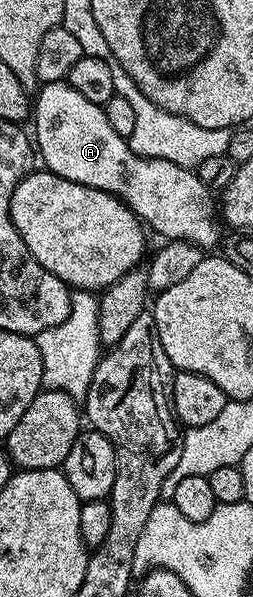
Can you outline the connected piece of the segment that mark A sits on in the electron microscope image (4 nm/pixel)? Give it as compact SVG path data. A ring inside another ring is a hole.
M68 81L46 82L36 91L36 93L37 92L37 98L35 94L35 101L31 106L31 123L33 122L34 131L32 130L32 133L35 135L35 150L39 155L40 161L41 158L45 161L42 162L44 169L50 170L50 172L52 172L55 176L63 176L63 180L75 180L79 184L87 184L91 188L99 188L103 192L115 195L117 198L121 199L126 206L132 208L133 213L141 219L142 223L144 223L144 225L148 227L152 233L154 230L155 233L162 234L162 239L172 240L174 242L190 242L191 244L201 247L202 251L205 252L212 251L209 249L211 249L217 241L217 245L222 241L223 233L221 234L220 228L217 227L217 218L219 222L219 206L218 203L217 206L213 203L213 198L215 198L214 191L208 190L208 188L206 188L203 184L203 180L199 180L199 176L192 169L190 169L190 167L180 166L171 160L140 158L138 154L134 154L133 150L129 147L127 139L123 136L119 136L119 132L115 132L115 128L111 128L111 124L107 121L107 116L105 115L104 106L91 104L91 100L86 100L81 93L75 92L75 88L71 88Z

